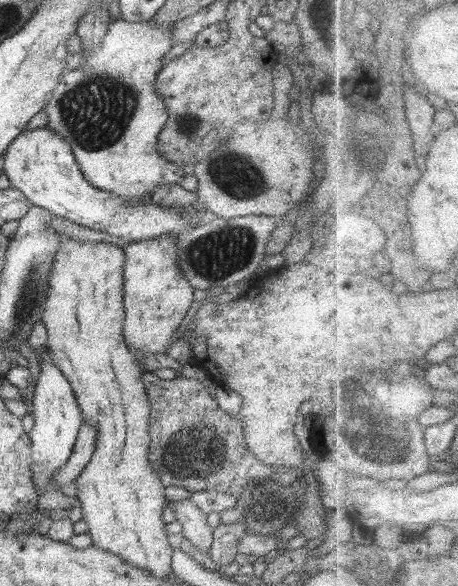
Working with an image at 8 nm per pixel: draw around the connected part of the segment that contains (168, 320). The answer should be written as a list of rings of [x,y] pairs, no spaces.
[[[165,235],[137,243],[124,244],[123,307],[125,310],[123,333],[136,362],[139,354],[166,353],[173,345],[173,336],[193,303],[194,287],[177,265],[178,237]]]

